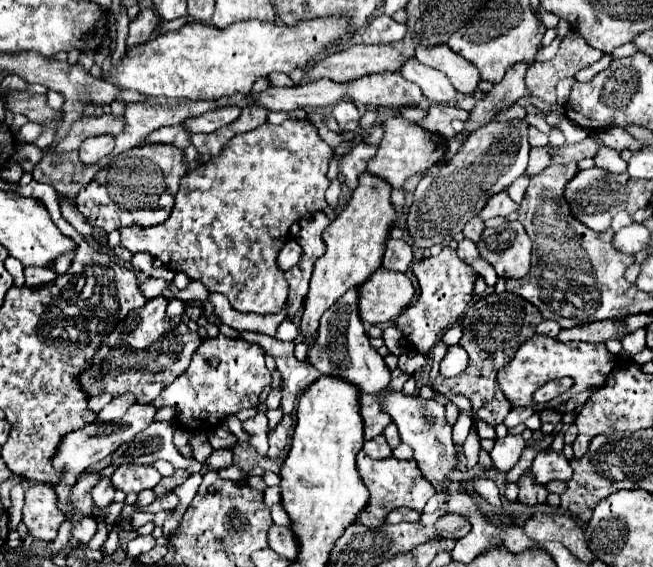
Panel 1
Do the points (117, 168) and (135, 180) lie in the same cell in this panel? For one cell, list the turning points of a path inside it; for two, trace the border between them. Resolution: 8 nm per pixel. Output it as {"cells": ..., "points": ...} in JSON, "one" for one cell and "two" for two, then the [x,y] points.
{"cells":"one","points":[[125,179]]}

